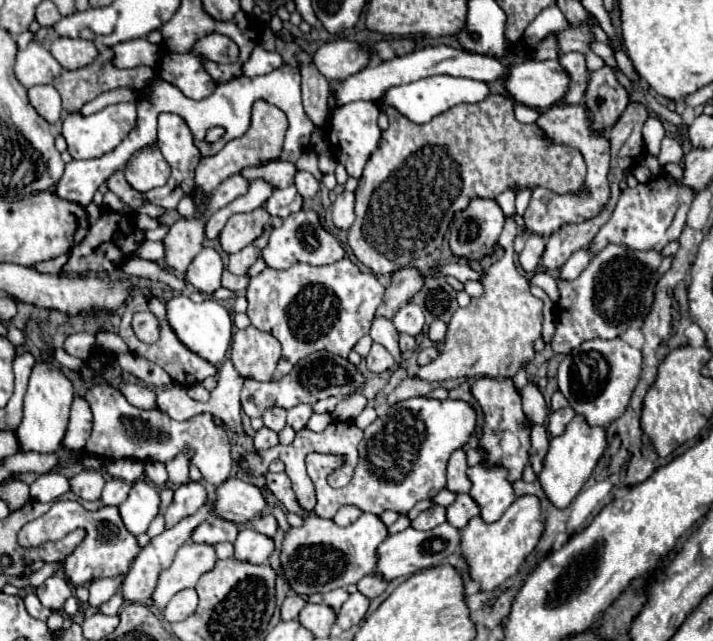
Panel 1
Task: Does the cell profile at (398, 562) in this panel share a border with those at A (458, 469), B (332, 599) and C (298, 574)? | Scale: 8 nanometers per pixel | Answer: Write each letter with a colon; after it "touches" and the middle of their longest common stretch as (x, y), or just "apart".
A: apart
B: apart
C: touches (377, 551)

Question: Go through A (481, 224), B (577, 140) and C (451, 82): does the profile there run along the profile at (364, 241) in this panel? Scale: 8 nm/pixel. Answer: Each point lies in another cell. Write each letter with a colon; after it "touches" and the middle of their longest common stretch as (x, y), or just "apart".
A: touches (463, 209)
B: touches (571, 148)
C: touches (435, 115)

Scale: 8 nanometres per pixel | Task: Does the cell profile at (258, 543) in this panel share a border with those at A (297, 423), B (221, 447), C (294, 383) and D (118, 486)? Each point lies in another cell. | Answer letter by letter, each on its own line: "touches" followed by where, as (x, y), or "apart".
A: apart
B: apart
C: apart
D: apart

